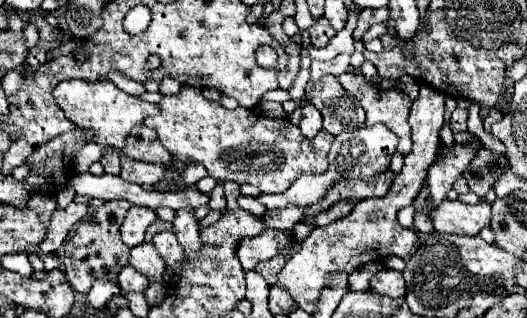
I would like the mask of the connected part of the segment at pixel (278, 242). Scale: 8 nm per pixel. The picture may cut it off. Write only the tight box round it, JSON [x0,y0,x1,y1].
[236,230,294,272]

